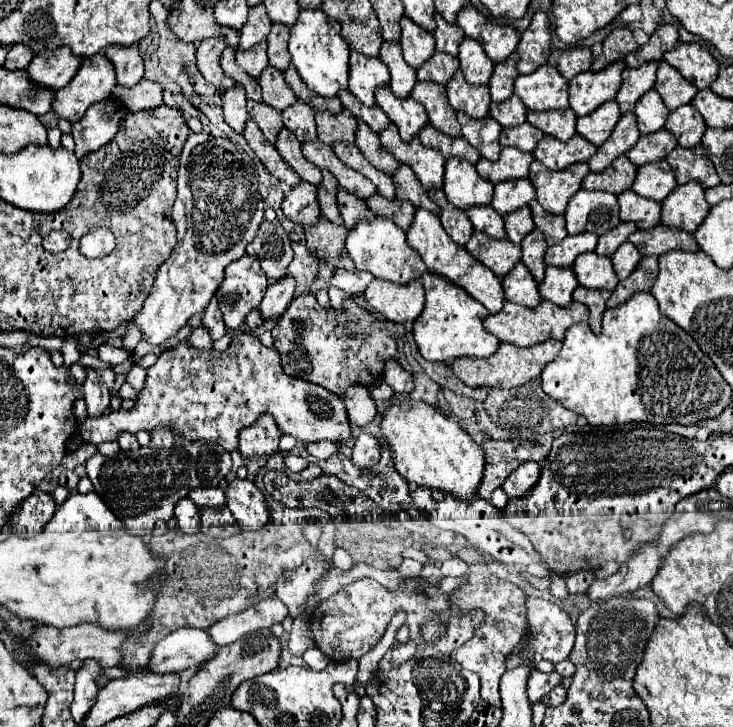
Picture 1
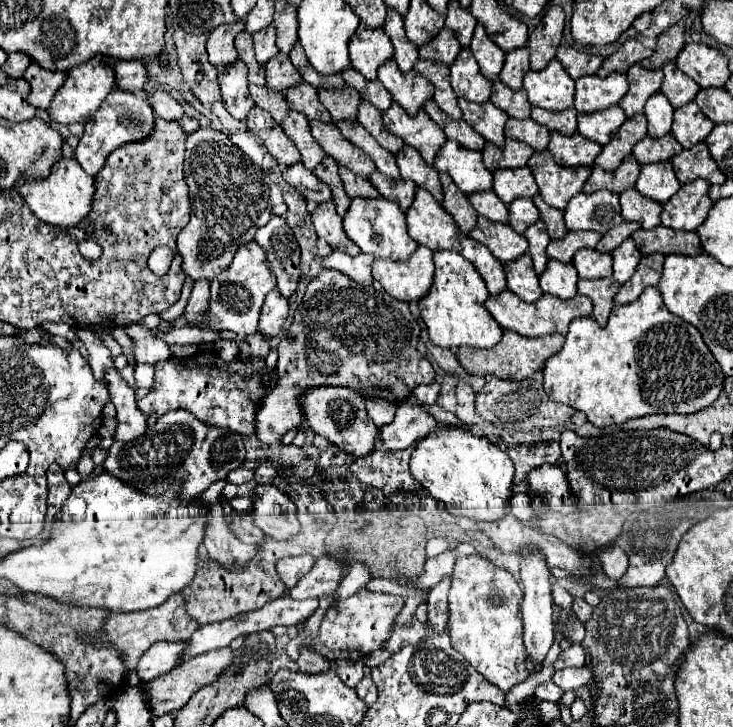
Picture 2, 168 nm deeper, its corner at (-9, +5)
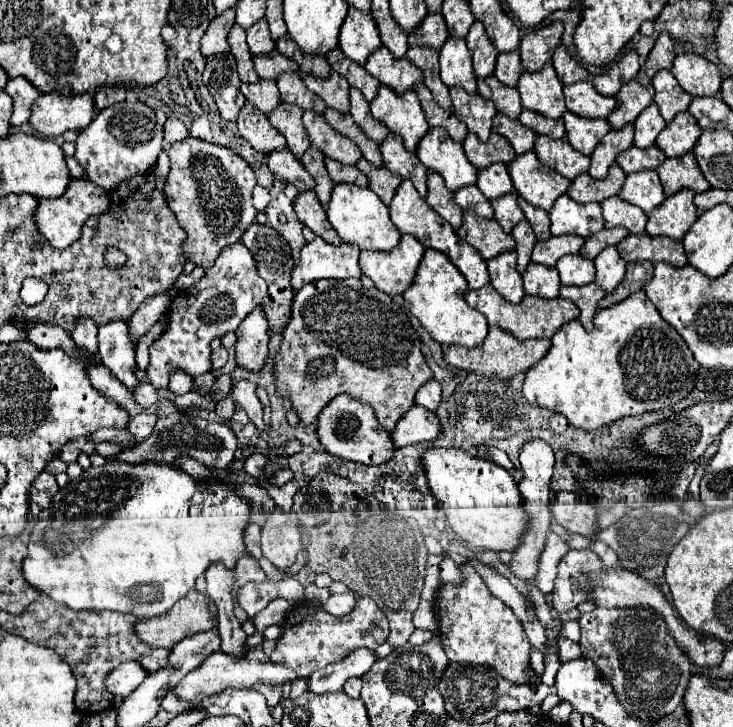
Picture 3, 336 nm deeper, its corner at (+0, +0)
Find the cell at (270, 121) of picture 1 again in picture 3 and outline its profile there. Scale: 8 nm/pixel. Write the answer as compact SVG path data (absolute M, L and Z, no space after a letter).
M258 81L258 83L242 83L242 95L264 115L270 115L280 103L280 93L274 81Z

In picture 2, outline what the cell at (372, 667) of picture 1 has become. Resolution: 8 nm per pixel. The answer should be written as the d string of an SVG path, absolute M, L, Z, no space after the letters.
M329 556L319 558L317 564L313 566L313 570L309 574L305 574L305 578L301 578L295 584L295 588L291 588L287 594L293 600L307 600L307 598L321 600L323 596L333 598L333 592L341 580L341 568L343 568L343 564L339 564L337 560L333 560Z

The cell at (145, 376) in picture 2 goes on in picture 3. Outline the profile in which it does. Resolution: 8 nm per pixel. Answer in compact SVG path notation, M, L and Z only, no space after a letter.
M242 243L226 247L218 255L214 267L210 267L196 285L180 291L172 299L168 309L168 329L150 345L150 365L146 369L150 385L156 389L168 387L168 377L174 369L184 369L192 377L210 371L210 341L236 331L244 317L262 303L266 289L266 281L258 275L252 253Z

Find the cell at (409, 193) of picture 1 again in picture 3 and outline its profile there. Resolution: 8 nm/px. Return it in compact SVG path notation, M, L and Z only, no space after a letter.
M390 133L384 143L380 145L382 157L384 157L384 167L396 175L400 175L402 179L410 179L414 183L414 187L418 189L420 197L426 197L426 175L428 169L420 163L420 159L404 149L404 143L400 139L400 135Z

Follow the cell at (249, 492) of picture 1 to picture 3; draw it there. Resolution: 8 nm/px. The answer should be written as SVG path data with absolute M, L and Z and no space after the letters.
M280 507L262 525L262 553L280 571L288 569L300 551L300 531L296 521Z

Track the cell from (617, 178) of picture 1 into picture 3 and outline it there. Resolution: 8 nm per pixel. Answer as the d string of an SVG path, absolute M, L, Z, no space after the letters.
M614 163L606 179L592 179L588 173L582 173L572 181L566 193L578 203L588 203L588 201L602 203L604 199L618 195L620 187L624 185L624 179L626 179L626 173Z

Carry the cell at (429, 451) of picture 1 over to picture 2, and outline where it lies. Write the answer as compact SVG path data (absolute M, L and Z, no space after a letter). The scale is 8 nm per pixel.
M451 426L437 428L417 442L409 466L413 478L453 516L465 516L475 522L495 522L509 510L515 468L511 458L485 436L475 436L469 430Z

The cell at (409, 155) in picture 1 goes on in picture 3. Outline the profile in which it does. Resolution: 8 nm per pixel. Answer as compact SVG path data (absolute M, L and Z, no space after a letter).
M382 85L378 97L370 103L370 111L372 117L384 123L392 133L402 135L404 147L412 153L416 151L420 137L430 131L414 91L408 91L406 95L398 97L394 91Z

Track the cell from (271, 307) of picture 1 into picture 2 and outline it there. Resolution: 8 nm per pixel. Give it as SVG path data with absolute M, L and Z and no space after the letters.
M277 288L271 290L271 294L265 298L261 306L259 316L259 332L265 336L265 340L271 340L281 332L287 316L289 316L287 298L281 298L281 294L277 294Z

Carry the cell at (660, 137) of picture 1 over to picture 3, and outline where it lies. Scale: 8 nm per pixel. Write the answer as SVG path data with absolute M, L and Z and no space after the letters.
M632 145L630 149L622 151L616 157L616 163L626 173L634 173L634 171L642 171L642 169L656 169L664 159L666 159L666 155L664 155L664 151L660 151L658 145L646 147L646 149L640 149L640 147Z

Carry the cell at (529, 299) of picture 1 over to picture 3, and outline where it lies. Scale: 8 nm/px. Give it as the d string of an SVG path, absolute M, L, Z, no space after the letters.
M508 251L488 261L490 285L510 303L520 303L526 295L522 289L522 275L516 271L516 251Z

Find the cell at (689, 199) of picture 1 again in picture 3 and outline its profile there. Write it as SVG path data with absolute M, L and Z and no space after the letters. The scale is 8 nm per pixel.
M680 189L668 197L660 207L648 213L648 235L666 235L670 239L682 239L686 231L698 219L698 209L694 205L694 191Z

